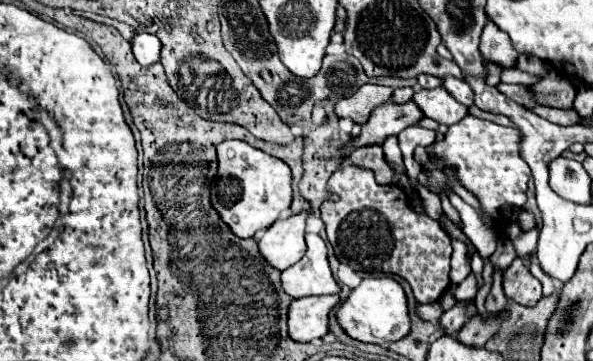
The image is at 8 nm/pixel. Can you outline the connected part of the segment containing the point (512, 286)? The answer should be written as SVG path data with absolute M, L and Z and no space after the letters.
M514 259L514 263L504 271L502 289L508 299L524 307L536 305L536 301L542 297L540 281L532 277L528 267L520 259Z

